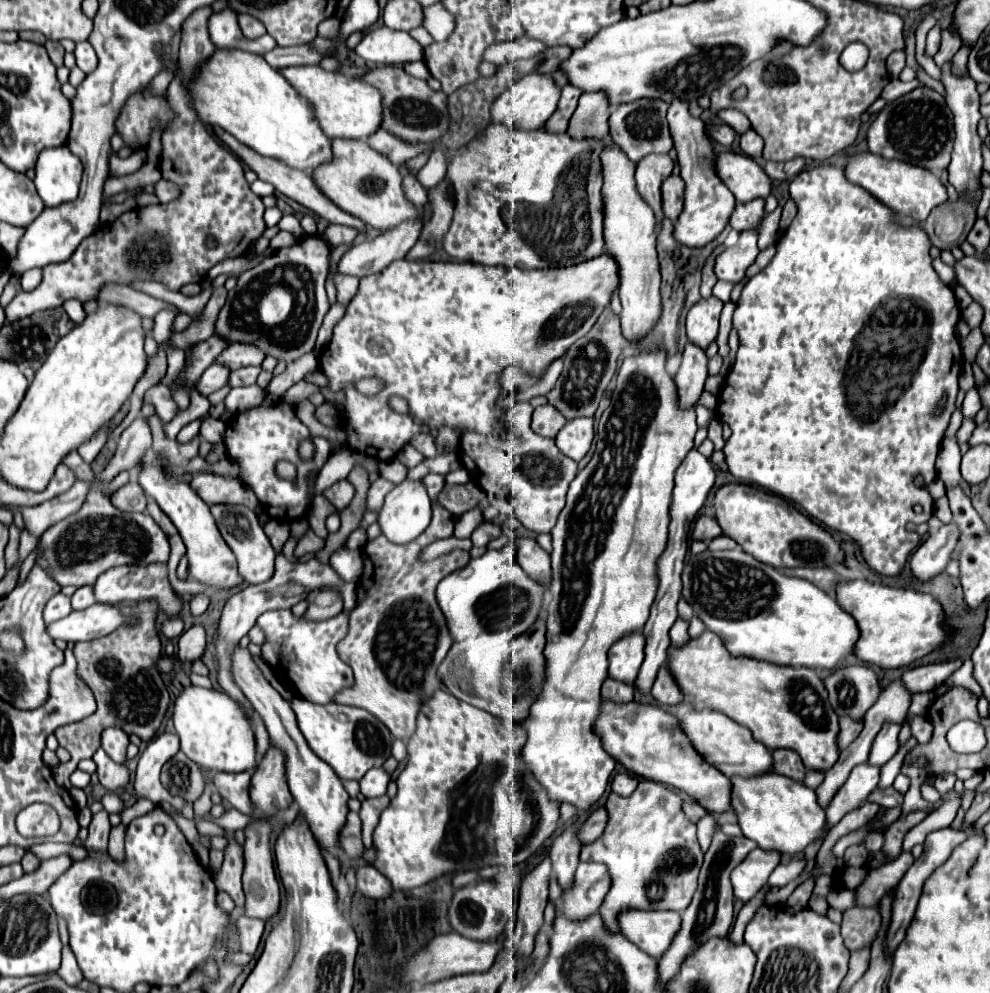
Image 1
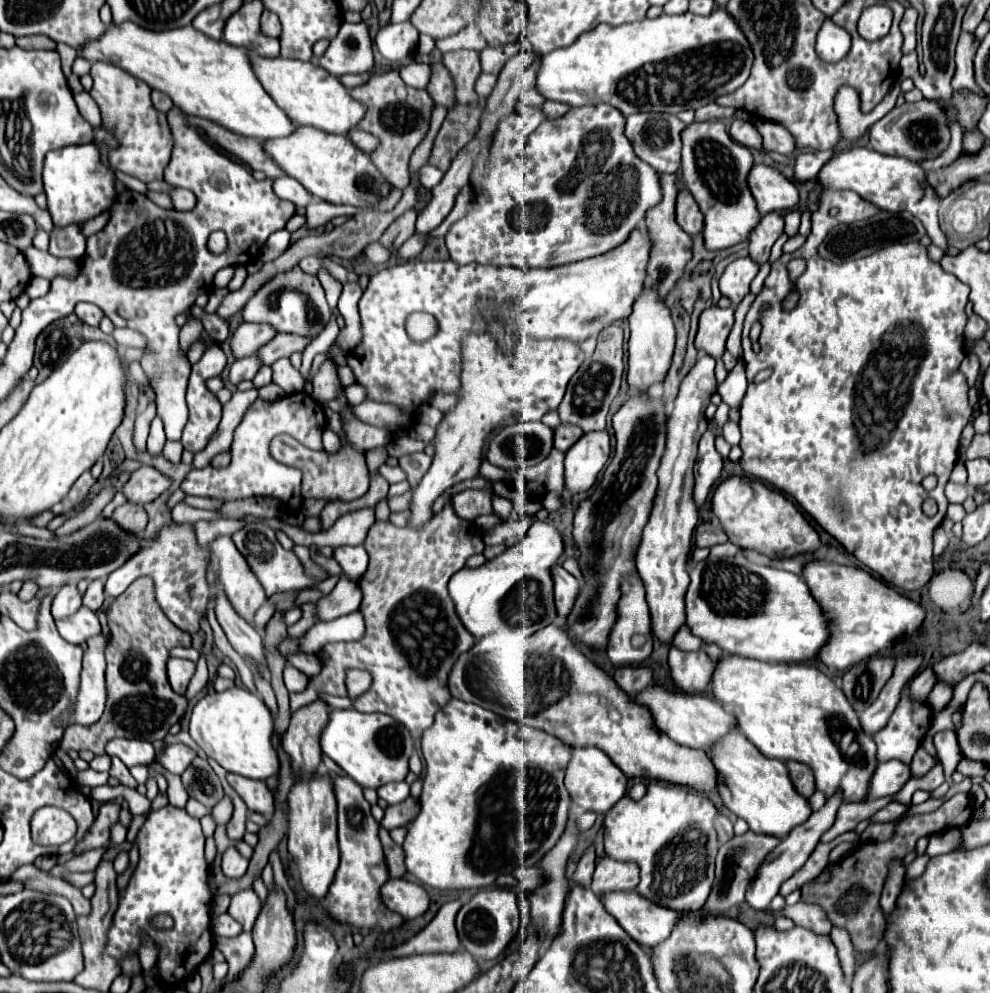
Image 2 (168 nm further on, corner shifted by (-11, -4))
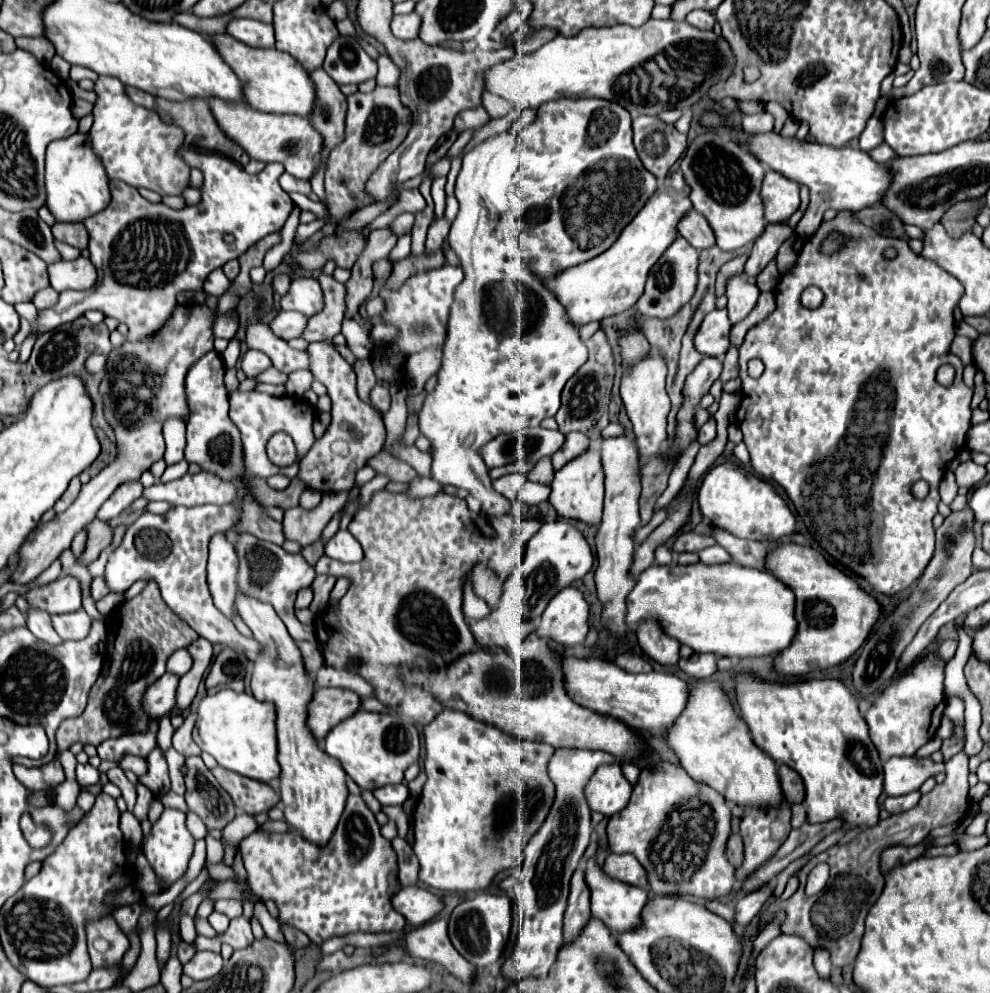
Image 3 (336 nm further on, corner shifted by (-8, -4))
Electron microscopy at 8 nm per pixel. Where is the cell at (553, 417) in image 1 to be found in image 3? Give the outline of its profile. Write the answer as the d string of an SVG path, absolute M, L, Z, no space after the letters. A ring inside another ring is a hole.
M568 432L566 434L566 442L562 444L562 448L552 456L552 464L554 470L560 470L566 462L570 462L572 458L580 456L586 448L588 448L588 438L582 432Z

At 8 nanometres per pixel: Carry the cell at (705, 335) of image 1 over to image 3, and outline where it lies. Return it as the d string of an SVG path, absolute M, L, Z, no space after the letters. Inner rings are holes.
M726 308L712 310L702 320L702 324L694 336L694 346L704 356L722 358L730 346L728 332L730 332L730 322L728 322Z

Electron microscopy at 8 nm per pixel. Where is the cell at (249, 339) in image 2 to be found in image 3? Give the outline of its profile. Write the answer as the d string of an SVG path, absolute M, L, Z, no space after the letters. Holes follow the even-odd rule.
M278 312L278 316L268 324L268 328L282 340L292 340L298 338L300 332L304 330L304 316L300 312Z

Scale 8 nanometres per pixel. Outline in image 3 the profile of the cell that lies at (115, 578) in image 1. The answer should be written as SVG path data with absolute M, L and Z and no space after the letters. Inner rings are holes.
M236 504L216 506L176 506L168 514L142 514L136 522L132 522L126 530L122 544L114 550L106 564L106 584L110 592L122 594L136 580L154 578L160 586L162 598L168 608L186 622L198 636L226 646L240 644L244 646L246 638L238 634L230 620L224 620L220 612L216 612L212 604L212 596L208 596L206 584L206 560L208 560L208 542L214 534L226 532L240 520L242 508ZM148 554L164 554L162 558L150 558Z

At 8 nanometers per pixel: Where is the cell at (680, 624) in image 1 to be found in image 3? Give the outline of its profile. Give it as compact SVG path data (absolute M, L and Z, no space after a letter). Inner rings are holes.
M692 654L690 658L680 658L678 666L684 674L696 680L706 680L716 672L716 656L714 654Z

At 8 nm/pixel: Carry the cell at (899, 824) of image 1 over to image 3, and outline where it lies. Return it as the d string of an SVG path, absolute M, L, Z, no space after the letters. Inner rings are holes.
M962 750L946 762L946 780L942 784L936 784L936 788L932 792L924 794L920 798L918 806L914 806L908 812L894 814L886 820L880 820L872 828L864 828L858 838L854 838L852 842L848 842L844 846L832 846L826 852L814 856L798 874L800 888L788 900L770 904L762 912L760 928L772 918L772 914L778 908L782 908L782 910L786 910L786 920L782 924L784 934L798 934L804 940L808 940L808 944L812 944L812 948L814 946L826 948L832 956L832 964L838 968L852 964L862 946L866 914L872 908L872 904L878 900L878 896L884 888L884 878L880 876L880 868L878 868L880 852L884 848L898 846L898 844L916 846L928 836L928 832L932 828L960 822L970 808L968 790L970 790L970 786L968 786L968 754ZM820 862L826 862L830 866L830 880L824 890L820 890L814 896L806 896L804 894L806 876Z

